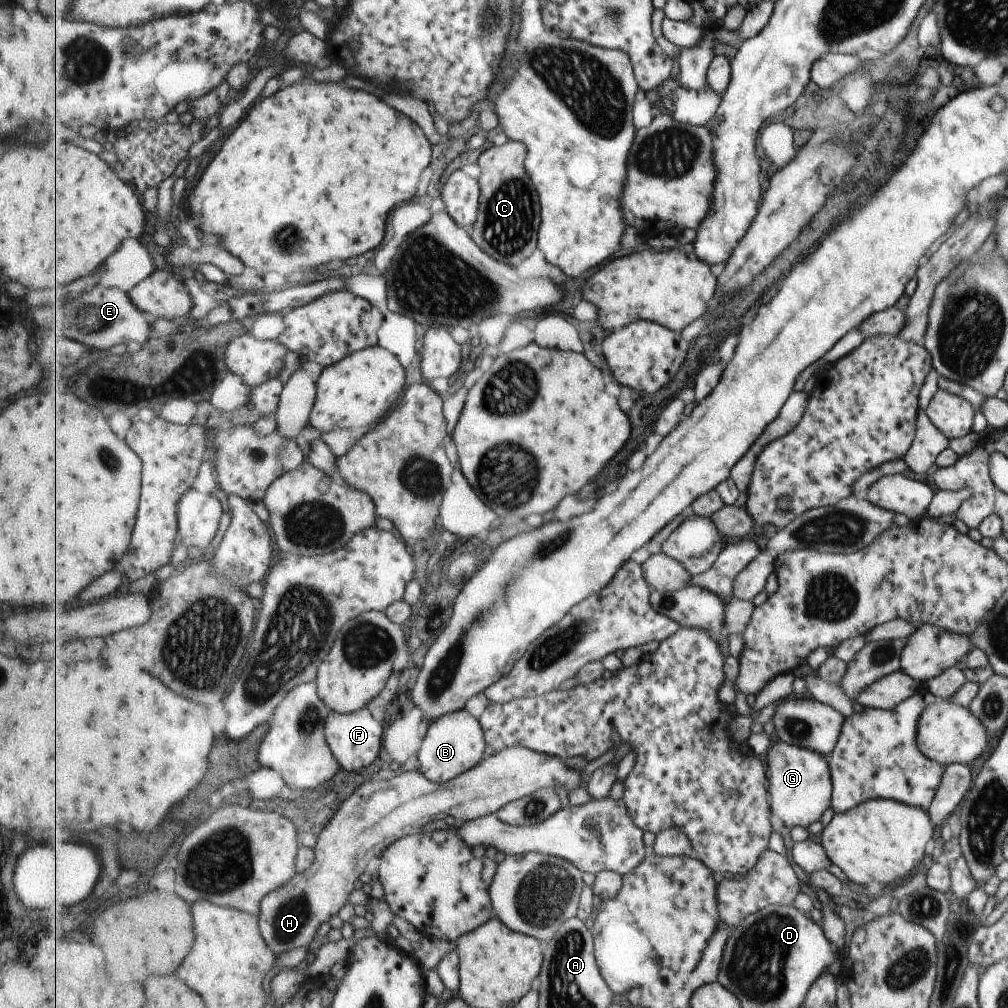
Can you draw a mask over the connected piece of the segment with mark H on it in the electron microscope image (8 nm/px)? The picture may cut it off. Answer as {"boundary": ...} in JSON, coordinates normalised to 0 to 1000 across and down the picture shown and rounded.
{"boundary":[[[512,740],[492,746],[481,752],[465,766],[442,777],[433,777],[425,773],[416,763],[401,766],[386,774],[370,773],[357,780],[348,792],[345,792],[329,811],[328,815],[318,824],[313,839],[313,852],[309,861],[295,866],[283,879],[272,883],[258,897],[258,922],[263,935],[274,944],[275,948],[289,942],[307,938],[316,925],[320,915],[326,915],[338,905],[344,897],[348,885],[354,879],[354,873],[360,865],[368,865],[376,851],[391,835],[412,827],[426,815],[449,811],[452,815],[475,813],[492,807],[506,796],[531,787],[535,783],[551,783],[561,780],[563,786],[574,782],[578,776],[578,766],[564,762],[561,754],[532,744]]]}

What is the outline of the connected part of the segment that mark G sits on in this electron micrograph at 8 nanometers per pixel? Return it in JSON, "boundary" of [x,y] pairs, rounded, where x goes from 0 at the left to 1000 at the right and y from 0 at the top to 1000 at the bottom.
{"boundary":[[[773,734],[761,744],[762,783],[767,808],[777,813],[779,819],[796,819],[813,813],[822,800],[825,780],[820,751],[804,742]]]}

